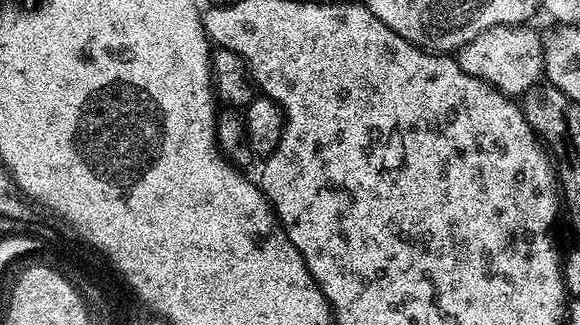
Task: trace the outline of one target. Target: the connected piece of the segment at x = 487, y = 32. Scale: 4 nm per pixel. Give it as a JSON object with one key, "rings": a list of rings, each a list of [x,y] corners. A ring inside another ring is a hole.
{"rings":[[[525,24],[497,25],[480,31],[457,50],[458,66],[468,71],[468,75],[488,83],[493,89],[498,89],[511,99],[526,93],[528,87],[539,84],[544,73],[540,33],[526,28],[530,27]]]}

